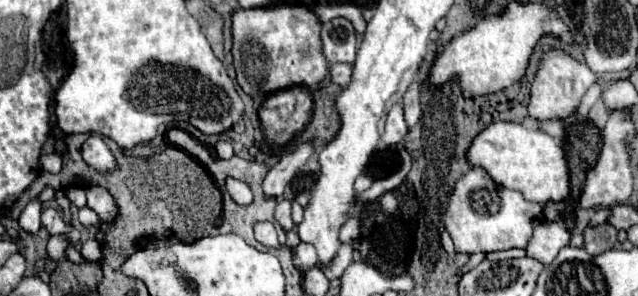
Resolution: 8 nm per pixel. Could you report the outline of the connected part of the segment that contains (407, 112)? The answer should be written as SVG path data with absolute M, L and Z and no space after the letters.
M412 83L404 95L404 119L406 119L406 125L408 129L412 129L418 119L420 119L420 85L418 83Z

